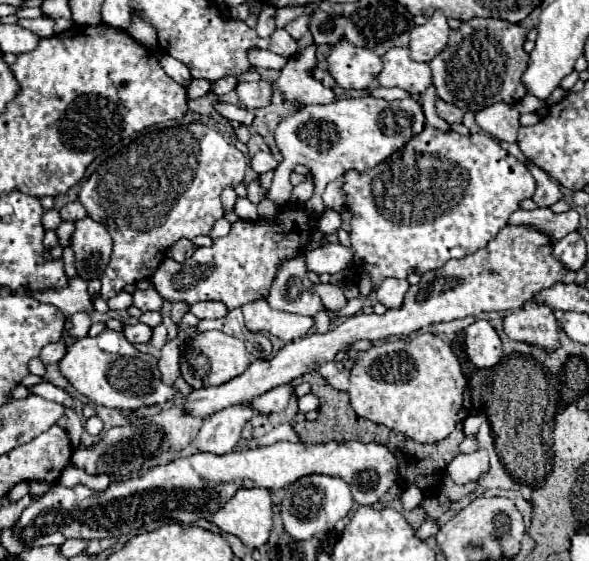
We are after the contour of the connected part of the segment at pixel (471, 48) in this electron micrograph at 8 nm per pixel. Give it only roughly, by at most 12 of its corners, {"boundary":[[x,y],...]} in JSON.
{"boundary":[[469,19],[429,63],[463,111],[517,103],[529,29]]}

